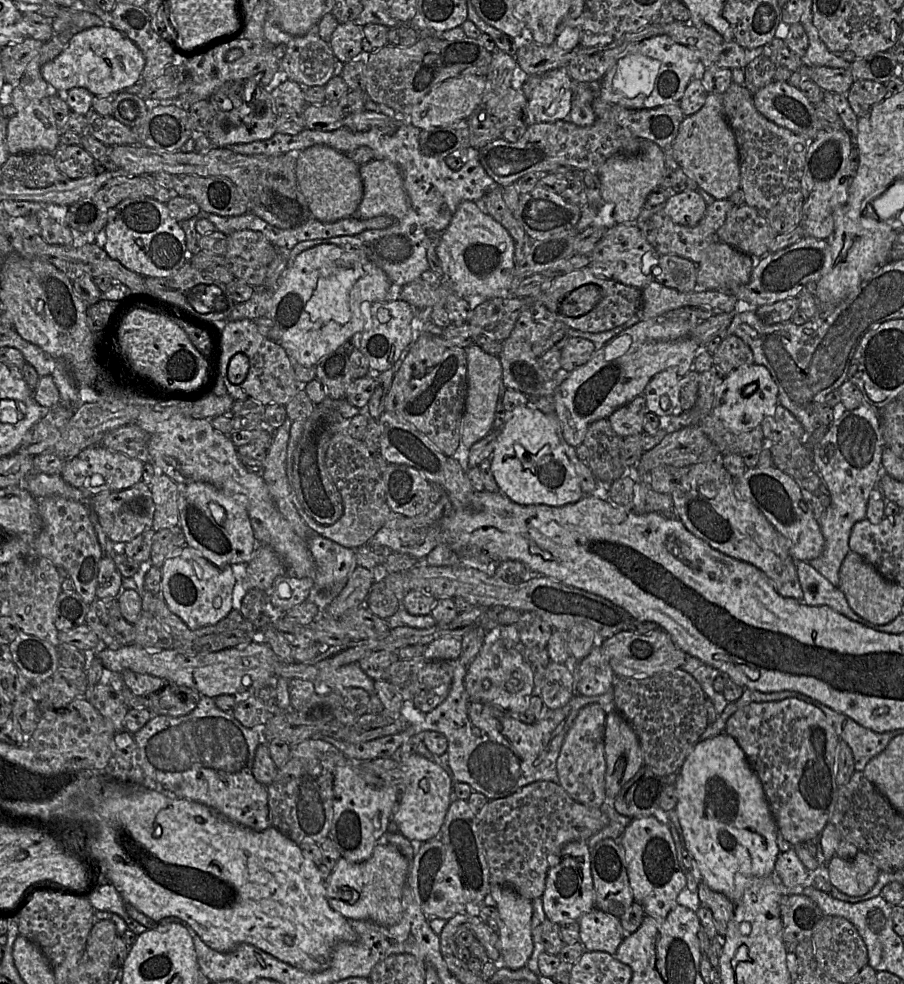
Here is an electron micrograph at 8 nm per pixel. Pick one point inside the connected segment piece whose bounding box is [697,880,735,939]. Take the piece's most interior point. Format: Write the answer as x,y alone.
722,908

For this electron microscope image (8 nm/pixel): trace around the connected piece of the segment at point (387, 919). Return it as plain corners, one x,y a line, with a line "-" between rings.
388,842
377,843
370,858
361,863
352,863
340,857
325,881
327,902
334,911
348,920
369,920
392,926
402,917
401,896
409,870
407,858

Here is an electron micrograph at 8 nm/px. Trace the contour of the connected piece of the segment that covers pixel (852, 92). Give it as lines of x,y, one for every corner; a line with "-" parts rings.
863,79
854,80
847,93
848,102
857,117
866,115
886,97
886,87
883,83

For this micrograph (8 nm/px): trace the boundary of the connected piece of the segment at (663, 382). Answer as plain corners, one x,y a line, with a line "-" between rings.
673,370
656,374
644,389
648,412
671,417
680,409
680,377

